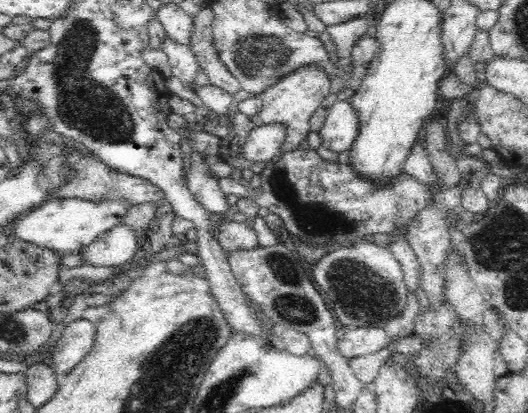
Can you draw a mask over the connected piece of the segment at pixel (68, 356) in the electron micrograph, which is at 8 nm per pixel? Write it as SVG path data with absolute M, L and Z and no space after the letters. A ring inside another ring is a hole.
M86 318L70 322L53 346L48 362L56 375L68 375L92 349L96 326Z

